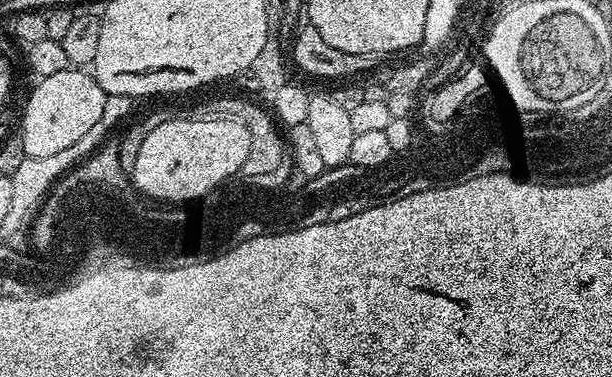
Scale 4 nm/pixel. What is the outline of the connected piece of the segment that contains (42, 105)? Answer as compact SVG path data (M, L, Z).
M68 68L65 72L57 72L57 76L40 78L34 84L23 110L22 153L28 158L57 156L57 152L73 148L105 112L105 100L109 95L86 69Z

